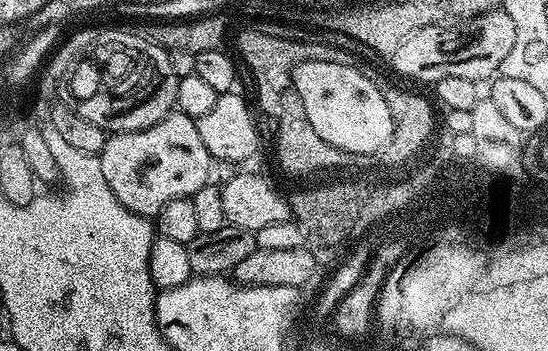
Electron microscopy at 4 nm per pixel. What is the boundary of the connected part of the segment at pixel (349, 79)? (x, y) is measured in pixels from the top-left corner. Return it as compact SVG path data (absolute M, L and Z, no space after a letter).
M310 60L300 62L292 72L292 82L298 96L302 96L302 108L306 108L306 120L314 132L344 150L350 156L356 154L379 155L392 141L392 117L386 108L383 89L375 86L360 70L348 62Z

